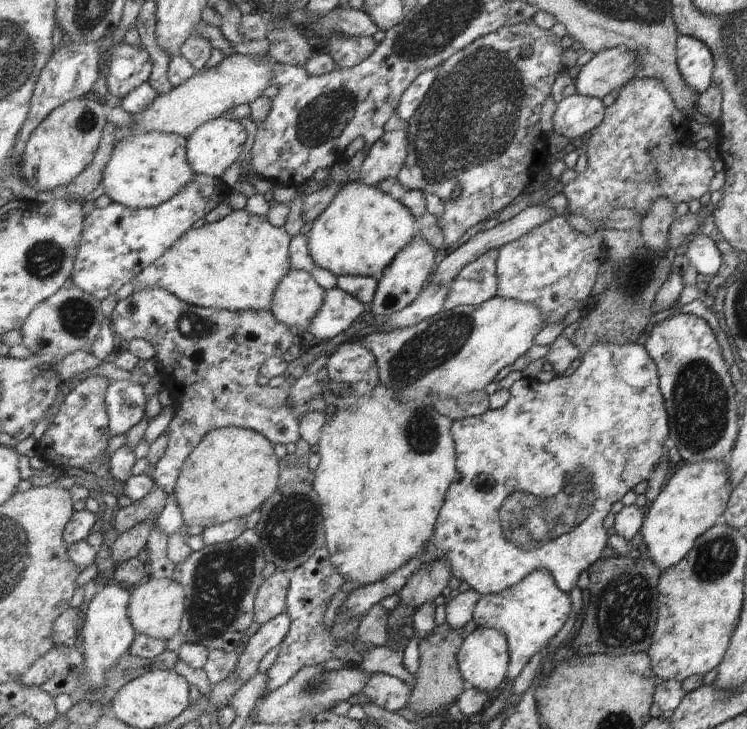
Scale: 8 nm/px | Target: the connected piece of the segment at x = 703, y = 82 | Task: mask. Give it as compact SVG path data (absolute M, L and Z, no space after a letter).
M681 35L678 38L678 62L681 77L696 92L704 92L712 84L715 58L712 50L695 37Z

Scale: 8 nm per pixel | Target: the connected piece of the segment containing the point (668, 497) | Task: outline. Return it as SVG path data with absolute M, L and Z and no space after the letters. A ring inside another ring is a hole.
M705 460L699 464L681 466L653 502L641 530L650 559L663 572L680 564L696 540L716 524L730 497L731 486L725 462Z

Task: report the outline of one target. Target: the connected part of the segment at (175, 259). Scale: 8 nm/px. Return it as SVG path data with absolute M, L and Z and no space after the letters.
M245 208L234 211L224 220L205 223L187 232L171 250L139 276L133 278L135 290L165 288L181 300L201 308L229 310L229 312L261 312L272 310L273 300L281 282L292 269L292 237L284 228L277 228L267 215L255 215Z

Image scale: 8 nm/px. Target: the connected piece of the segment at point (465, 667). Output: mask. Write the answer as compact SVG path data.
M477 627L466 636L459 656L460 670L468 686L487 692L489 696L495 696L508 680L511 660L508 638L493 628Z

